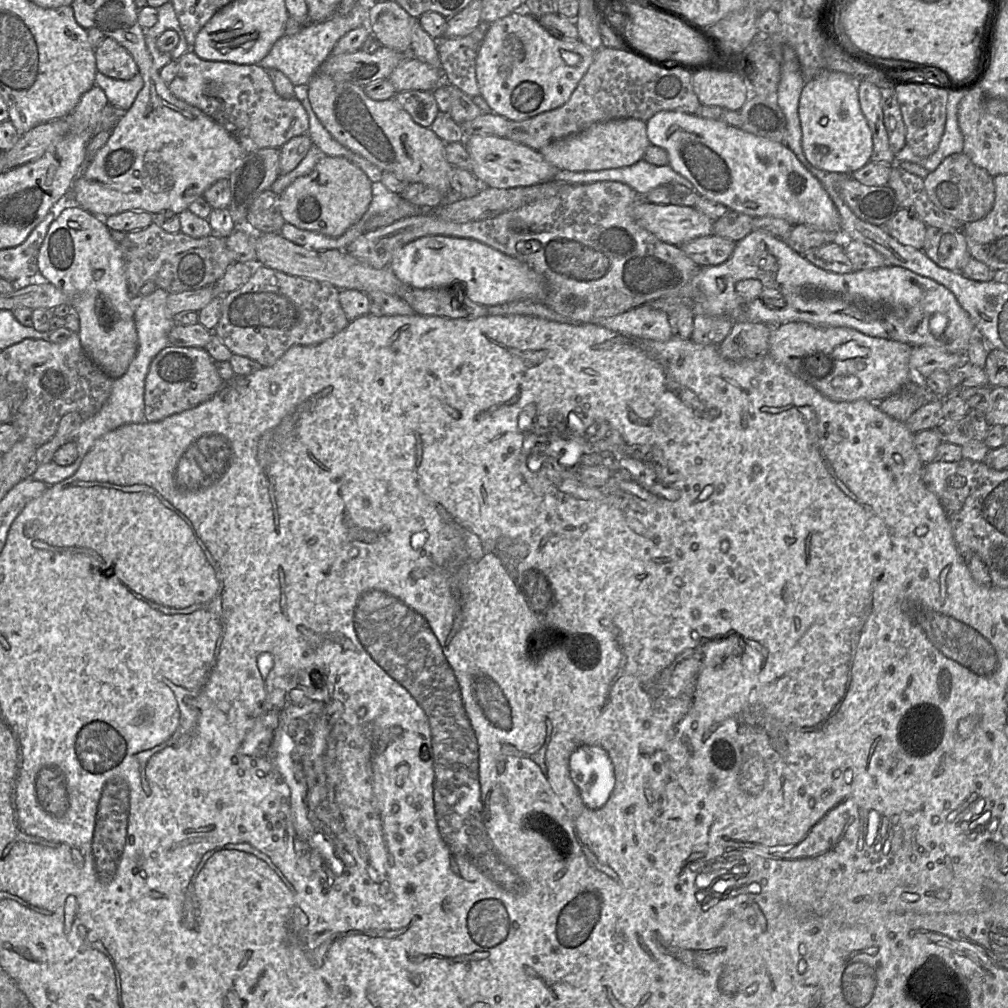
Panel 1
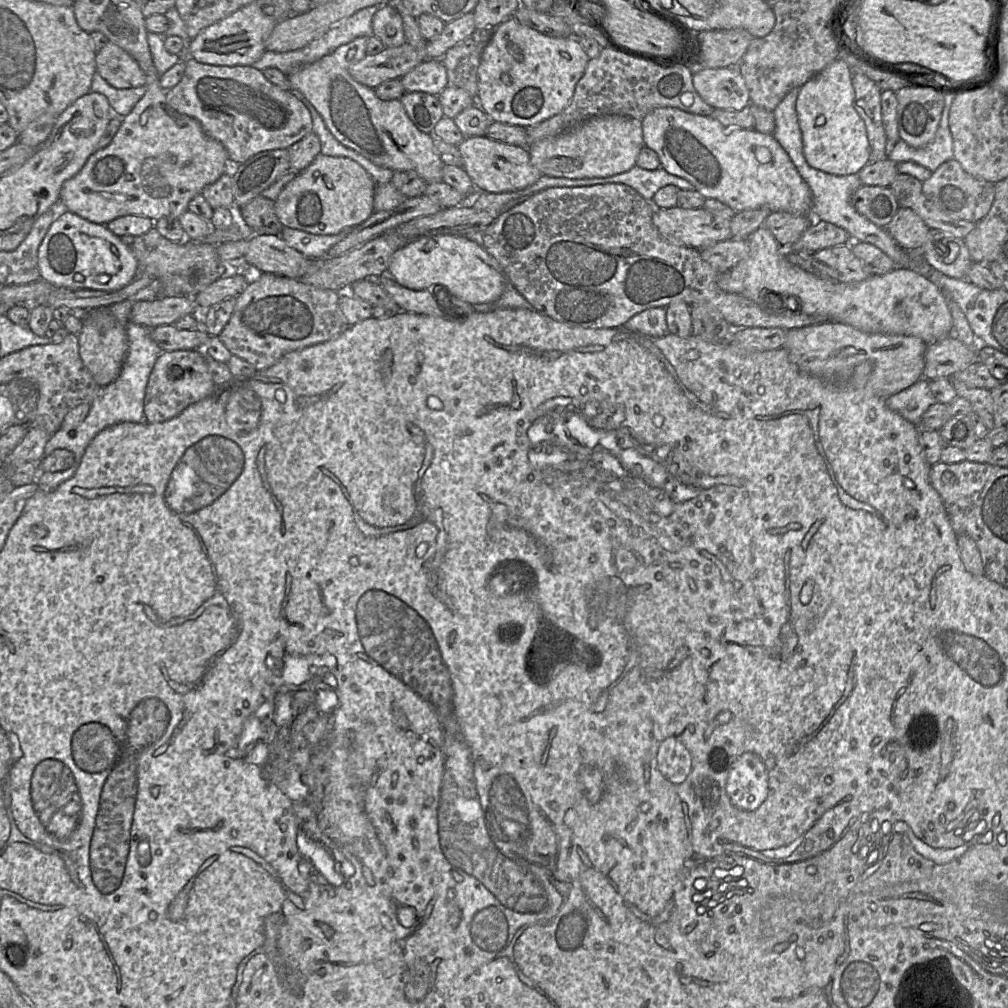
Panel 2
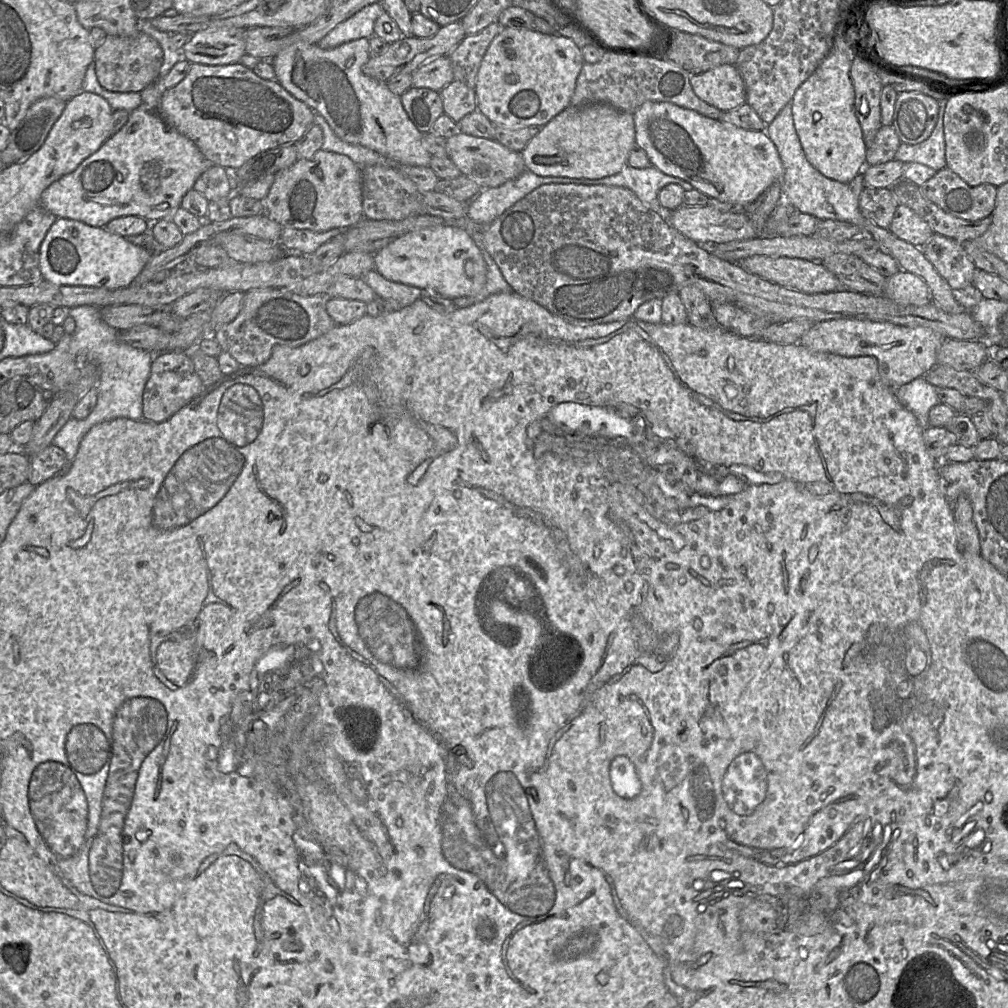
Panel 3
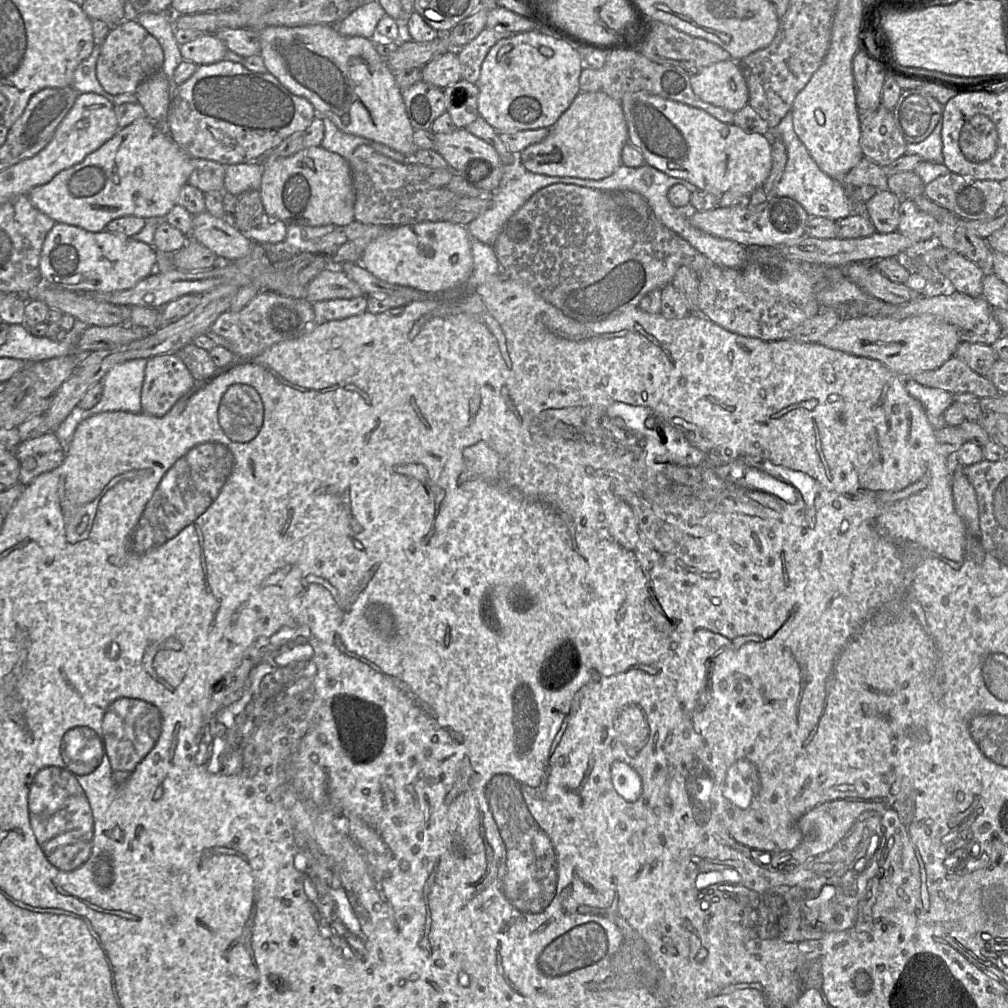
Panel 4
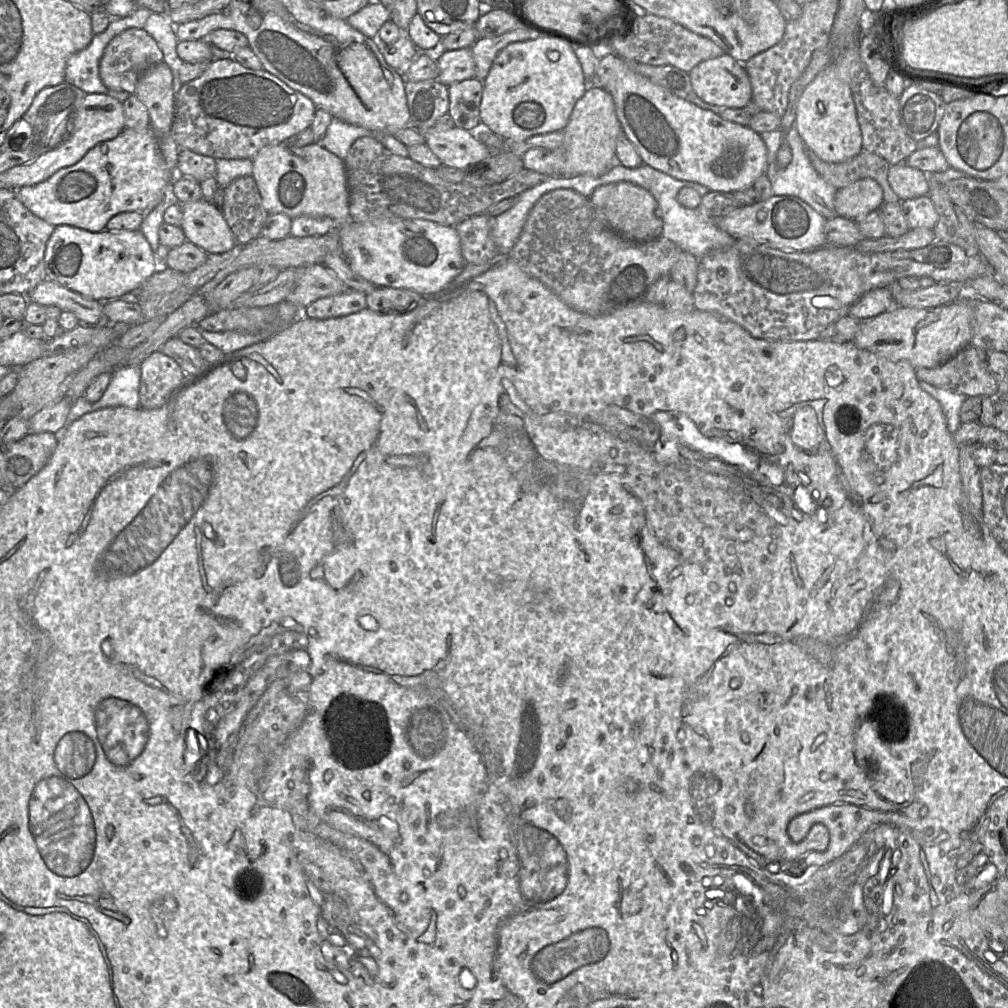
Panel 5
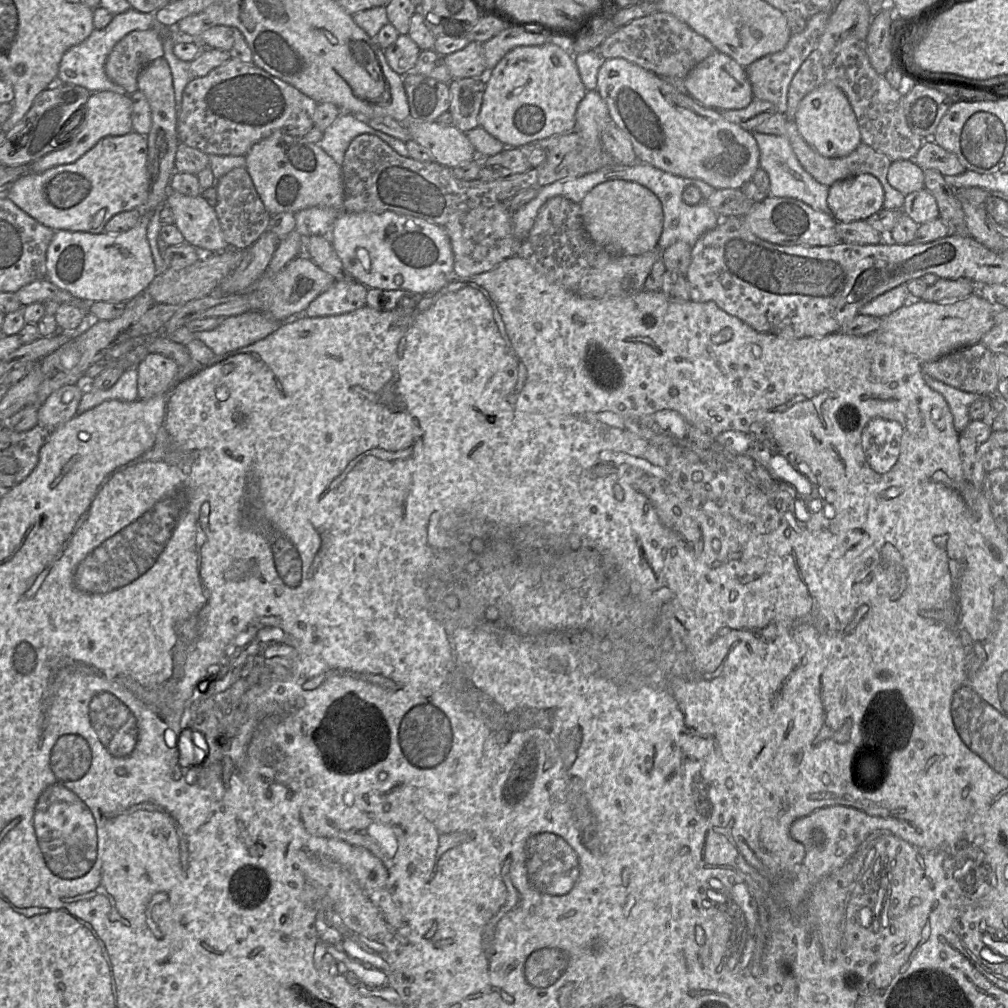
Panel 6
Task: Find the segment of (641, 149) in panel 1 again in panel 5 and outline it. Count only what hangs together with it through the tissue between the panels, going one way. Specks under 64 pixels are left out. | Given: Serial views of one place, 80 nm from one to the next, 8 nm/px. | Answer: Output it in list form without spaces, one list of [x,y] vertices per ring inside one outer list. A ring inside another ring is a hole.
[[[589,85],[576,102],[569,121],[562,130],[563,144],[554,150],[533,147],[522,155],[523,169],[549,177],[576,175],[601,176],[616,163],[616,143],[623,134],[611,94],[599,85]]]

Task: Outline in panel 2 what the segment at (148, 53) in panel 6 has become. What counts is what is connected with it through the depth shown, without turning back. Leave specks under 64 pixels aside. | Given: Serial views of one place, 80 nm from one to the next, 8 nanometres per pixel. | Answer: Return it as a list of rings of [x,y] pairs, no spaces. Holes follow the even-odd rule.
[[[111,41],[97,52],[96,65],[96,71],[114,88],[129,89],[146,84],[146,76],[138,62]]]

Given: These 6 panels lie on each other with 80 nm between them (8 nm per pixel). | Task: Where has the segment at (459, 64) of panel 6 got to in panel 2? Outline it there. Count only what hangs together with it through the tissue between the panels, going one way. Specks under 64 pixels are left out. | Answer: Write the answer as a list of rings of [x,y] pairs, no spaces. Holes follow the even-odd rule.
[[[441,59],[426,60],[400,78],[406,92],[439,95],[447,87],[447,72]]]

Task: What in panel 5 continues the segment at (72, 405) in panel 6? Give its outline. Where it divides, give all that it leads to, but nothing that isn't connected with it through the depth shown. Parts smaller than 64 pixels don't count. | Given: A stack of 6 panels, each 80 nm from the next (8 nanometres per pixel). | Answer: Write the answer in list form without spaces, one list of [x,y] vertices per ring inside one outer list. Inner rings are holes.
[[[64,396],[57,402],[42,408],[29,419],[28,433],[62,431],[74,402],[68,396]]]

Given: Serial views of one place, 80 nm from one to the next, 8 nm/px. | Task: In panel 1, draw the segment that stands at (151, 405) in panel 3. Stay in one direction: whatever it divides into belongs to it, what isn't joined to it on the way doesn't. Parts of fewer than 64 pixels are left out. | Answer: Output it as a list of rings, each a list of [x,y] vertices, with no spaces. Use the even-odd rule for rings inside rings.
[[[172,347],[161,350],[152,360],[145,379],[144,422],[158,422],[174,414],[192,409],[209,400],[223,384],[215,362],[204,348]]]

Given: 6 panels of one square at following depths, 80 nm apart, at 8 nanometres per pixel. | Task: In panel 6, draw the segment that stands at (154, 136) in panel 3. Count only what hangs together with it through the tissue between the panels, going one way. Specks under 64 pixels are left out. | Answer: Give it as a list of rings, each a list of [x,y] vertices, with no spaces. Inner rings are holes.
[[[135,131],[123,136],[107,136],[71,164],[52,167],[42,173],[27,172],[7,187],[10,200],[29,216],[54,231],[105,232],[107,222],[116,214],[140,208],[149,196],[147,137]]]

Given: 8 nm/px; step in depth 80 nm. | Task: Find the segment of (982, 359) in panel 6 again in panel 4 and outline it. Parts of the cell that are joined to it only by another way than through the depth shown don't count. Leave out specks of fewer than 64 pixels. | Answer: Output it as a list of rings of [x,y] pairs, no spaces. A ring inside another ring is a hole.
[[[955,356],[939,368],[916,373],[911,378],[922,385],[940,388],[952,394],[971,393],[978,398],[1001,394],[987,376],[976,373]]]

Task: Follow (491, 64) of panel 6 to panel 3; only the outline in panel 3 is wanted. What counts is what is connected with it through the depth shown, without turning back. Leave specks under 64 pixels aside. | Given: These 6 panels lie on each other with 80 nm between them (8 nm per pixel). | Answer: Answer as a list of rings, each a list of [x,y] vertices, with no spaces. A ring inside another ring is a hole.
[[[495,22],[481,32],[467,35],[449,54],[454,80],[476,87],[476,79],[481,61],[492,40],[499,33],[501,26]]]

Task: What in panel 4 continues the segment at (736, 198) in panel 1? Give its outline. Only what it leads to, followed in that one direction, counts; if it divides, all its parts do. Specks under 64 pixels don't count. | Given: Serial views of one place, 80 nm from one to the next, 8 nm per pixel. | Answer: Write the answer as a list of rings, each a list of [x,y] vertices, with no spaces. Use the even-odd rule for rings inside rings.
[[[638,91],[633,93],[626,93],[620,101],[621,107],[623,109],[624,117],[628,128],[628,142],[633,146],[638,148],[643,157],[644,164],[648,164],[657,170],[664,172],[670,177],[681,178],[692,184],[694,184],[699,190],[703,190],[714,194],[716,196],[721,196],[724,193],[733,193],[741,195],[751,195],[754,190],[759,187],[763,187],[764,182],[769,177],[772,169],[772,148],[771,148],[771,138],[768,135],[763,135],[759,133],[746,132],[742,128],[735,124],[727,124],[717,120],[712,115],[708,114],[702,109],[695,108],[680,102],[665,99],[658,95],[650,94],[645,91]]]

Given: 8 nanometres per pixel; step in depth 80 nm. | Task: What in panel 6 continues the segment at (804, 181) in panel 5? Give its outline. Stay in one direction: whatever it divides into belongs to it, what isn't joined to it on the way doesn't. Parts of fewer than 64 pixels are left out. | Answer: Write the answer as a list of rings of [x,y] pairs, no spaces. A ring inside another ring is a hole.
[[[751,131],[759,148],[759,166],[769,176],[769,195],[804,202],[818,212],[829,212],[827,197],[829,187],[817,182],[799,163],[789,141],[783,136]]]

